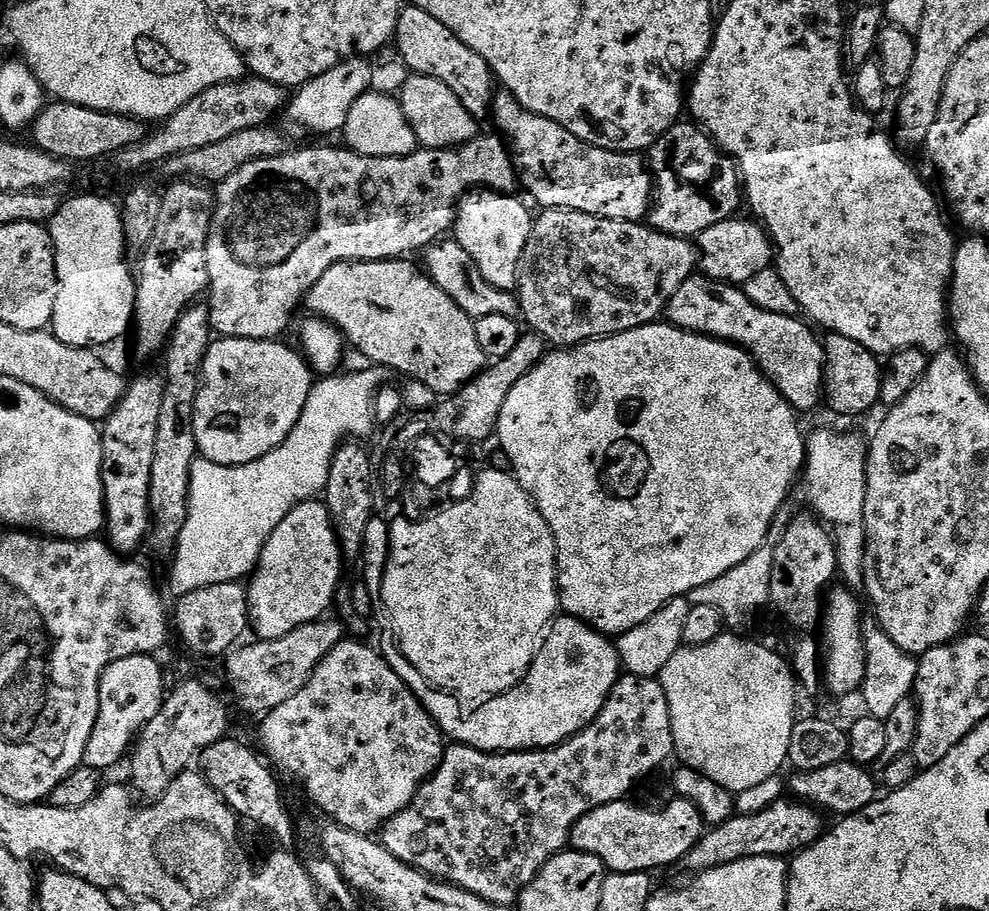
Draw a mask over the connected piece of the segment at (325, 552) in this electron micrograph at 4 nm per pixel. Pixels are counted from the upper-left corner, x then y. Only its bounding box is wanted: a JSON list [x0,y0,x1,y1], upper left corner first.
[247,499,342,640]

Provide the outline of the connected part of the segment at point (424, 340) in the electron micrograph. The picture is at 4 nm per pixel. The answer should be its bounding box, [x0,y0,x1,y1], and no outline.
[306,258,489,397]

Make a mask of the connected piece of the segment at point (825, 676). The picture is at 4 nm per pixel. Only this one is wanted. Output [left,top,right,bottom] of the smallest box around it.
[822,587,866,696]

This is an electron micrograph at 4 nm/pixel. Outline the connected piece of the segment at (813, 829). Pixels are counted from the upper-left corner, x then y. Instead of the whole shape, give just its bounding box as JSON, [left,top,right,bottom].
[683,798,826,874]

